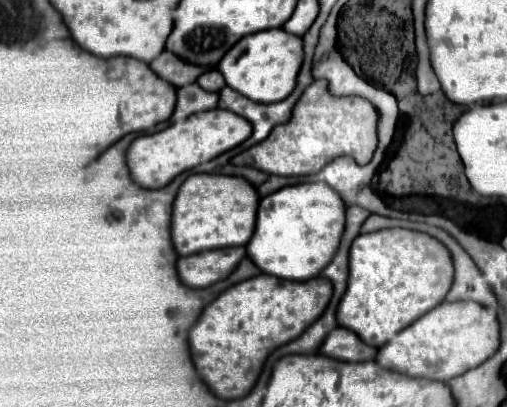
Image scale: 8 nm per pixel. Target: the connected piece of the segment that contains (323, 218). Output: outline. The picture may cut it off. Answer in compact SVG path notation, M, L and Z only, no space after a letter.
M289 185L261 199L255 233L247 243L247 257L265 275L287 281L307 281L317 277L335 255L343 225L345 205L329 185Z

